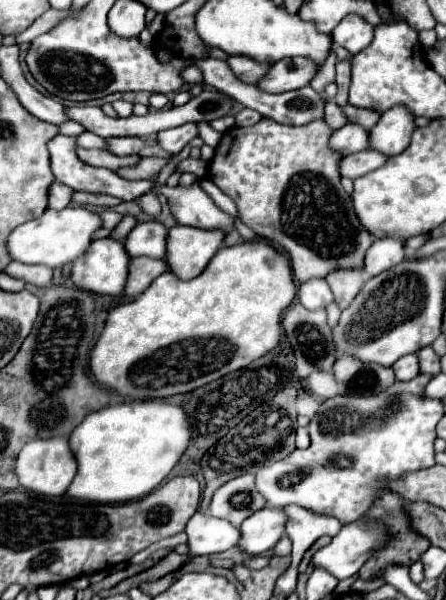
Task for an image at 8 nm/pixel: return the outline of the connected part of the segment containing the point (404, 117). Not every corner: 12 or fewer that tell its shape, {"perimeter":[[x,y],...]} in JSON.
{"perimeter":[[405,106],[383,112],[369,130],[369,148],[389,158],[407,148],[413,114]]}

